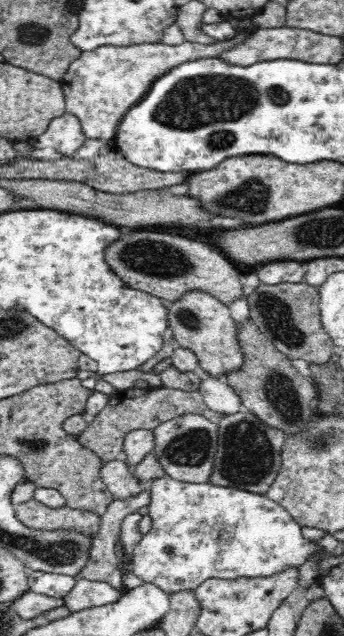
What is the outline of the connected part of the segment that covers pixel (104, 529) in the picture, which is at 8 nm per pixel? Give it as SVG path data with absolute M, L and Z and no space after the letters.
M142 486L142 490L138 491L135 495L115 499L114 502L111 502L108 510L106 510L106 514L101 517L101 525L99 526L98 532L94 534L94 546L92 546L92 552L90 552L90 562L88 562L88 566L82 570L82 578L106 582L106 584L116 589L116 591L126 590L125 582L122 580L119 565L117 564L117 556L115 555L118 532L121 530L121 522L128 514L136 512L142 506L149 506L151 494L150 486Z

